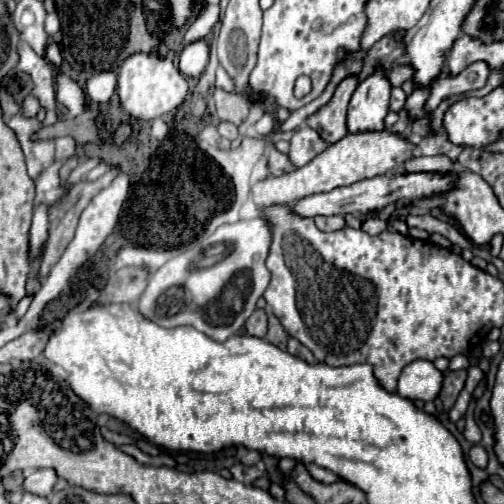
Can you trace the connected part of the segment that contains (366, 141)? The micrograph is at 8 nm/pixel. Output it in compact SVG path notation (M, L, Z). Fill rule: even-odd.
M382 129L380 133L348 133L340 141L332 143L318 157L314 157L310 163L306 163L304 167L292 173L286 173L282 177L268 177L264 181L258 181L252 187L252 195L254 195L258 209L268 207L268 205L278 205L278 203L288 205L308 195L332 191L342 185L352 185L360 179L390 173L392 169L396 169L398 165L414 157L414 147L416 145L412 143L410 137L394 133L390 129Z

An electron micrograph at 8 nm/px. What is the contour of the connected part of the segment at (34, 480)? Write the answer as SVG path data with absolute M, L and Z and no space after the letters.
M36 469L34 473L30 473L26 477L24 491L46 497L46 495L52 493L56 481L58 481L58 477L56 477L56 471L54 469Z

